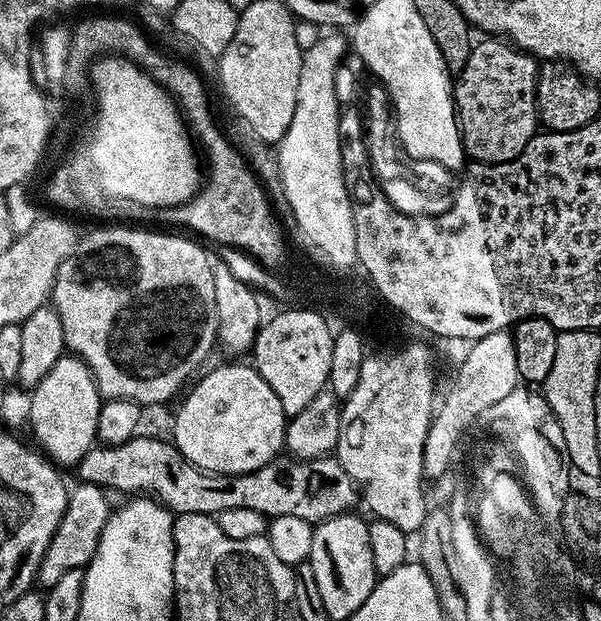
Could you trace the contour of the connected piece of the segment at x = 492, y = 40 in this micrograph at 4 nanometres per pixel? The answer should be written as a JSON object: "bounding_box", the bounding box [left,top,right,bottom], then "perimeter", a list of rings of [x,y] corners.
{"bounding_box":[455,37,540,163],"perimeter":[[[484,37],[477,42],[470,53],[470,61],[455,76],[456,120],[460,123],[460,136],[464,142],[464,153],[469,160],[477,163],[505,163],[531,141],[537,134],[536,82],[540,72],[535,55],[521,51],[519,47],[500,37]]]}

